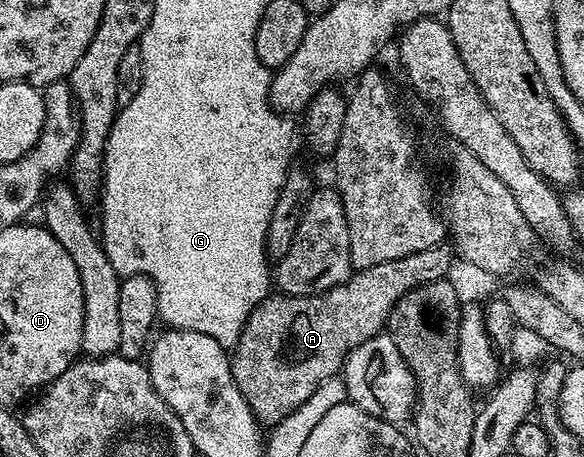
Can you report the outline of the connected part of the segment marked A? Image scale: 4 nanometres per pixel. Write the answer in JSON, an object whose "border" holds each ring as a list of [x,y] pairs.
{"border":[[[451,245],[432,246],[417,254],[411,254],[386,264],[374,264],[365,270],[356,270],[341,286],[311,294],[273,293],[259,306],[252,309],[252,315],[244,324],[239,343],[230,350],[232,380],[252,409],[253,416],[260,424],[275,424],[290,415],[290,412],[303,403],[321,384],[337,377],[348,354],[358,344],[370,340],[381,333],[388,325],[388,317],[394,304],[415,286],[427,282],[438,282],[452,266],[454,250]]]}

